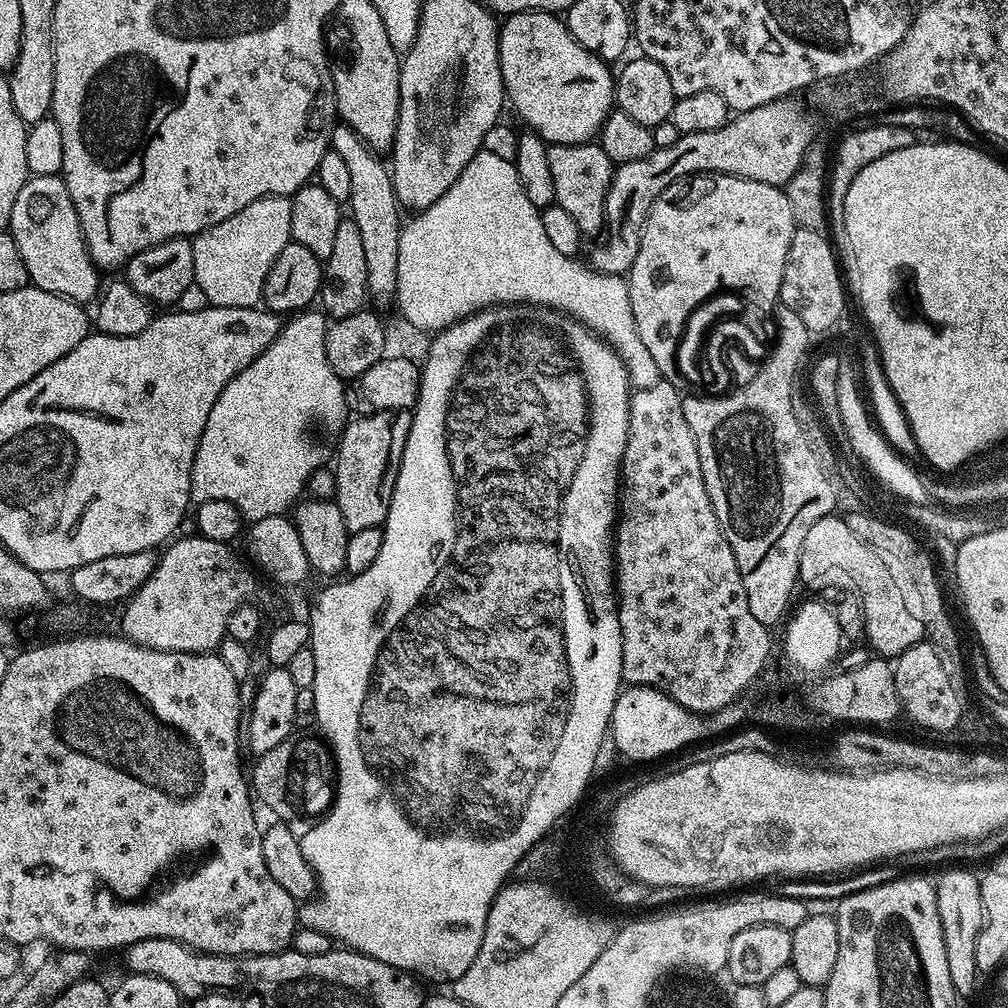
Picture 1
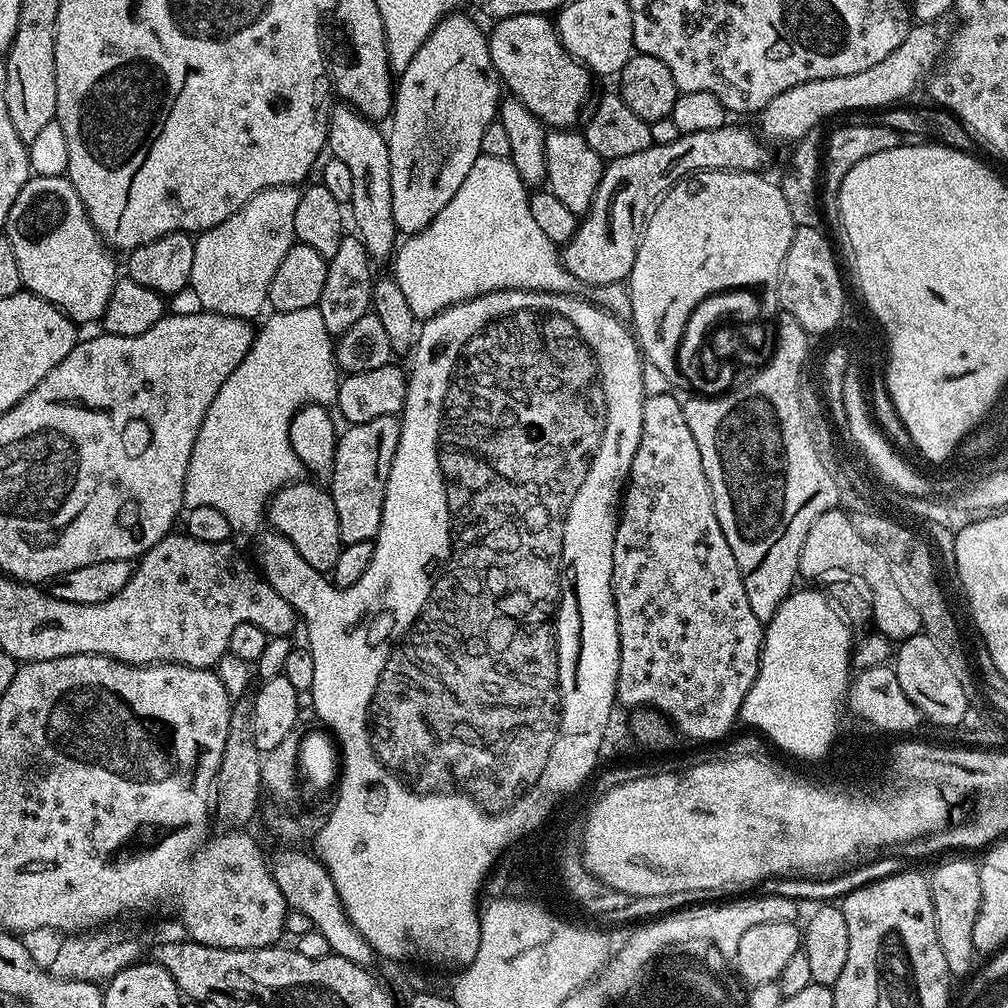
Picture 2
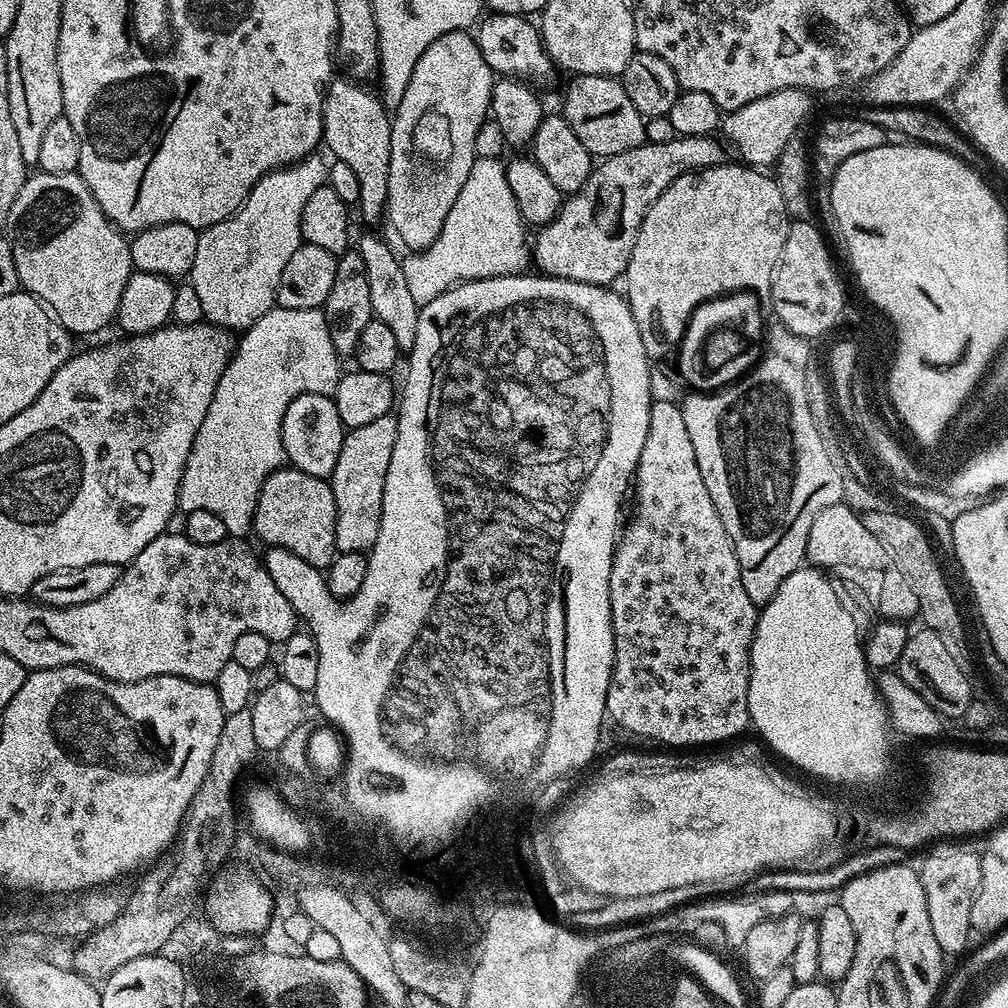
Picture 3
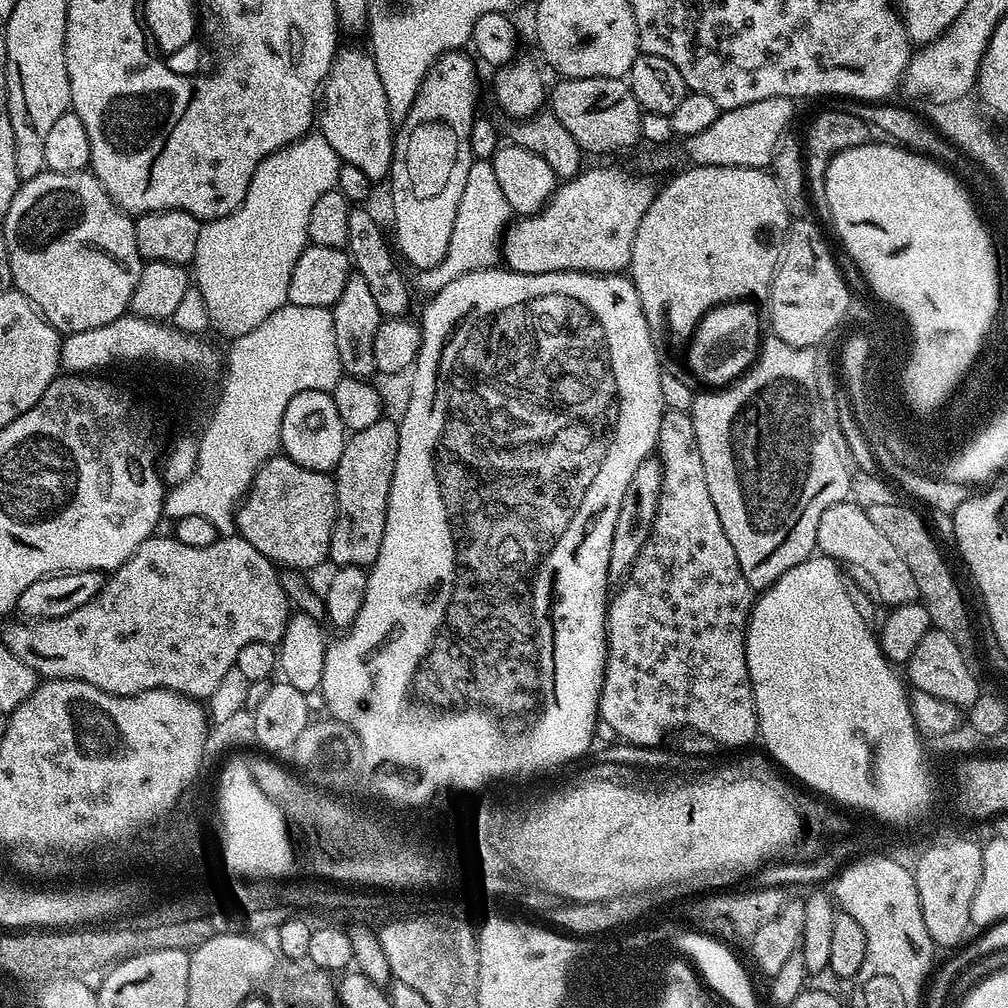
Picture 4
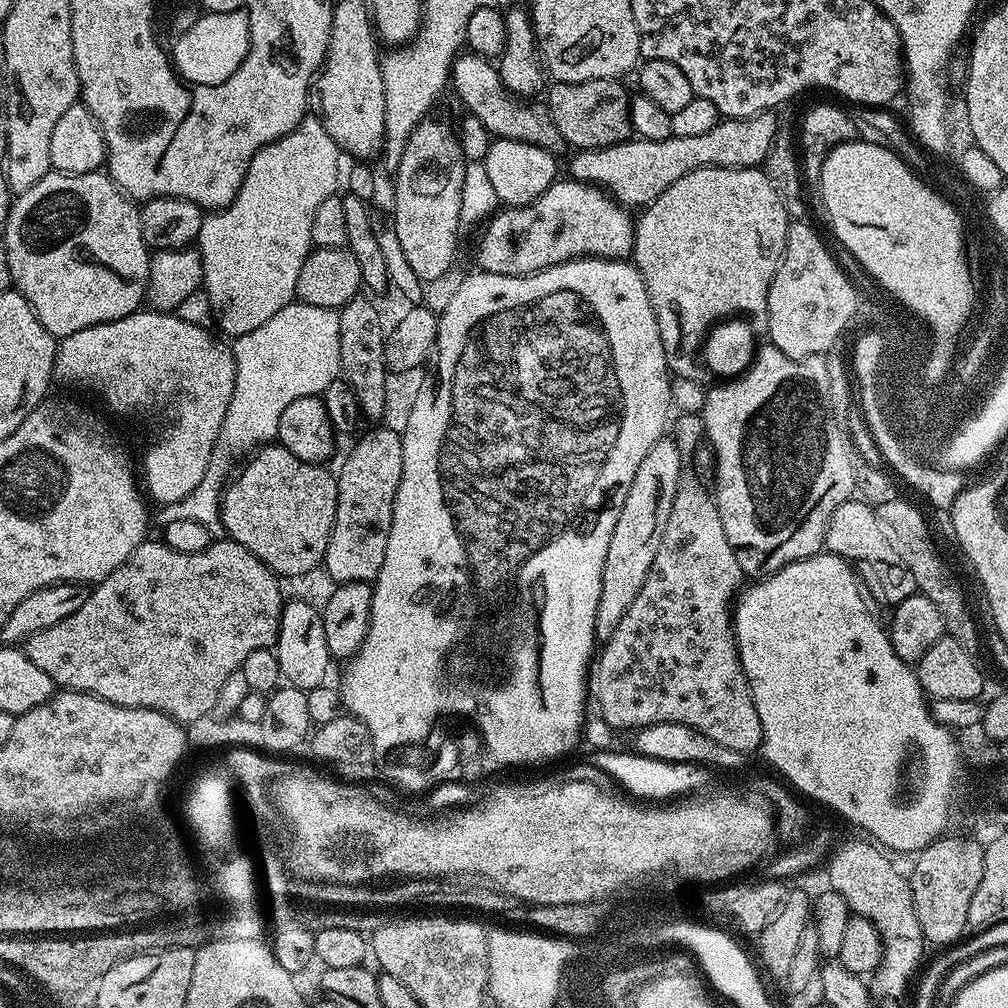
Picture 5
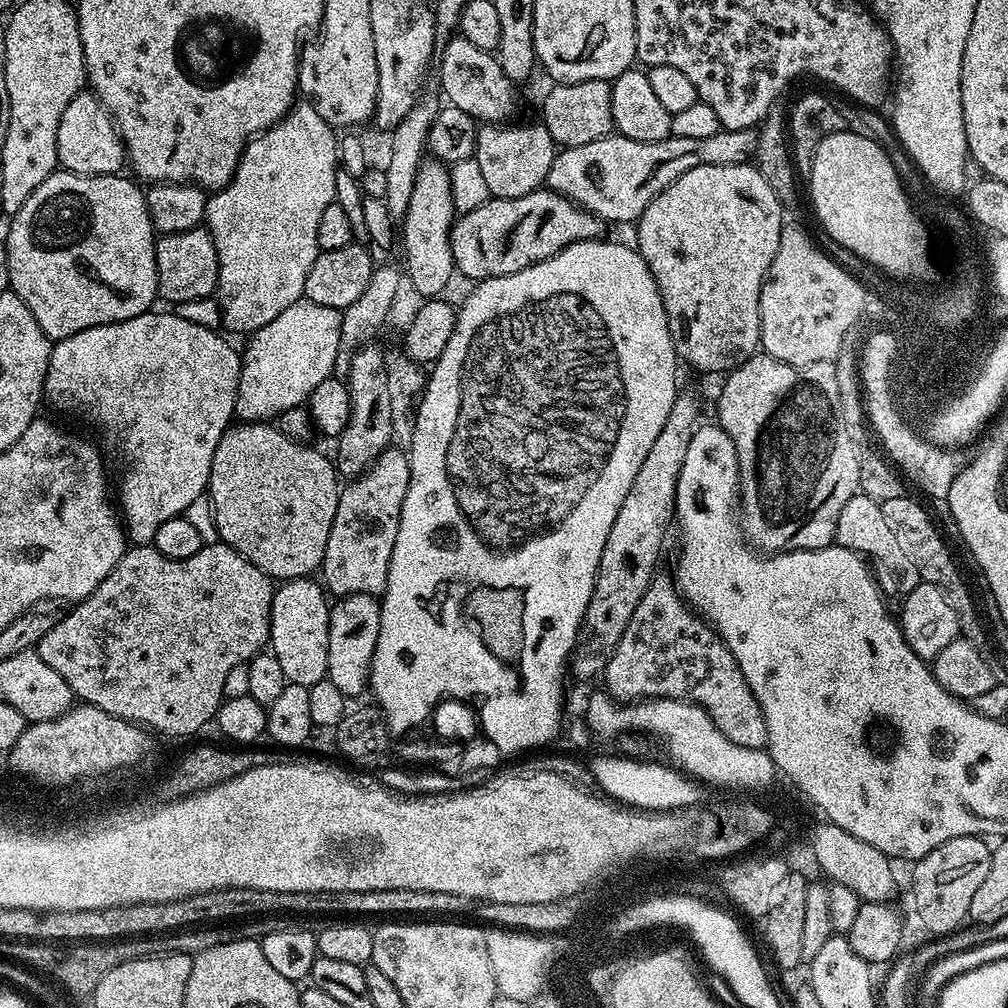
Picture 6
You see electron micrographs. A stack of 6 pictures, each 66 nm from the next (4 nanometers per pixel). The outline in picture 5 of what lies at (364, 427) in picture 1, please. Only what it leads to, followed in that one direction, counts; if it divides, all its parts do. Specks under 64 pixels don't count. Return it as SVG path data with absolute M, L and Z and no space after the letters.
M372 426L368 433L353 446L348 452L348 457L344 460L340 472L336 476L336 485L338 486L338 510L334 514L334 526L330 530L330 542L326 546L326 554L322 565L323 571L328 571L328 576L336 584L345 584L346 582L372 582L375 581L378 570L382 570L382 558L386 556L386 542L390 538L390 526L392 525L392 515L394 514L394 498L402 478L402 435L392 428L380 428L384 426Z

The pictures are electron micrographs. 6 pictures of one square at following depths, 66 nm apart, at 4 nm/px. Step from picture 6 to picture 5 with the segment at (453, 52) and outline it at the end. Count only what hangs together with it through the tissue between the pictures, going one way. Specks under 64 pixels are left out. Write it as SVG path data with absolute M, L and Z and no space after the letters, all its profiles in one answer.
M475 54L457 56L452 61L450 88L451 91L456 91L457 98L464 103L463 111L467 115L478 118L478 122L486 126L489 136L502 140L530 142L536 146L542 146L542 150L553 154L565 151L564 139L558 131L558 126L554 126L554 118L550 114L547 103L529 102L506 90L500 77L499 67L489 57Z

